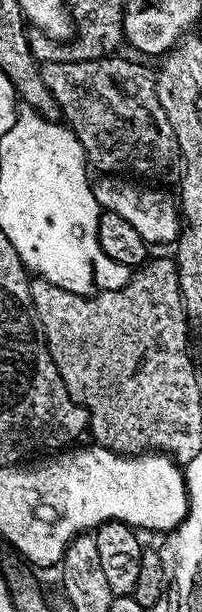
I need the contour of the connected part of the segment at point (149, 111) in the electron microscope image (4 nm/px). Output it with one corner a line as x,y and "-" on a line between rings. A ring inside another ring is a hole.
117,58
46,63
40,68
39,74
50,97
53,98
53,107
61,110
60,118
81,142
88,162
92,166
94,163
99,169
98,172
116,173
122,177
161,175
171,167
171,139
163,122
165,114
159,105
154,72
149,72
141,63

